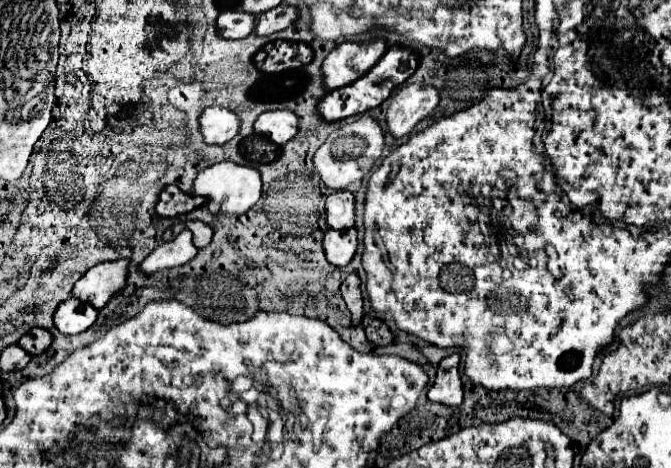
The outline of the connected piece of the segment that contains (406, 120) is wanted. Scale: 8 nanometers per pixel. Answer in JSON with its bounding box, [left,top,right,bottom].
[387,85,439,137]

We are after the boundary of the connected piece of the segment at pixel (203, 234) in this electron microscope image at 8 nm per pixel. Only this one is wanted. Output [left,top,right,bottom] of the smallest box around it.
[193,221,213,249]

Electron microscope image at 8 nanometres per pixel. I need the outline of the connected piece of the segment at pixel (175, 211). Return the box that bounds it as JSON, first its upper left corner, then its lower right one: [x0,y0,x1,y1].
[157,185,201,217]

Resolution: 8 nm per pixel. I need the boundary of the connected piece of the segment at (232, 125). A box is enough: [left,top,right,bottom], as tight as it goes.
[199,107,239,145]

